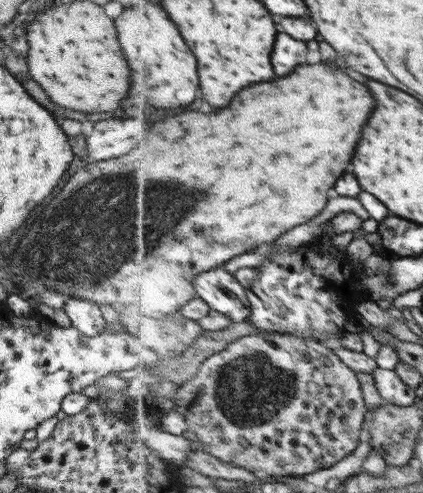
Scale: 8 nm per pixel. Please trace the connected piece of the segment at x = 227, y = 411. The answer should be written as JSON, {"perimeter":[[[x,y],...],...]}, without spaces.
{"perimeter":[[[266,331],[256,335],[246,335],[238,340],[228,344],[225,350],[220,353],[212,354],[199,366],[197,373],[185,381],[174,395],[173,400],[179,414],[181,414],[188,426],[188,435],[193,437],[208,454],[220,458],[228,464],[246,468],[250,472],[262,473],[265,475],[275,475],[279,477],[302,477],[305,474],[312,474],[318,470],[326,470],[332,468],[336,462],[340,462],[342,458],[346,458],[348,454],[356,450],[358,442],[360,442],[360,432],[364,424],[364,416],[370,410],[367,408],[367,402],[364,398],[362,382],[358,378],[358,372],[352,370],[334,350],[322,346],[321,342],[310,337],[298,336],[292,333],[282,333],[274,331]]]}

